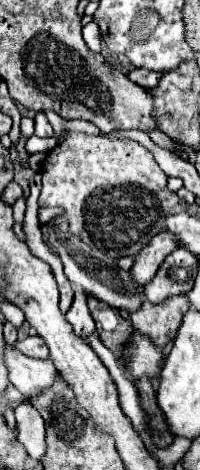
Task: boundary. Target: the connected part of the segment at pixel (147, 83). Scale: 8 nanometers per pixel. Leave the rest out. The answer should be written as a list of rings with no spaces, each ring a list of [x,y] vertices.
[[[132,69],[128,73],[128,79],[144,89],[150,89],[150,87],[156,87],[156,83],[160,81],[160,73],[148,71],[148,69]]]

